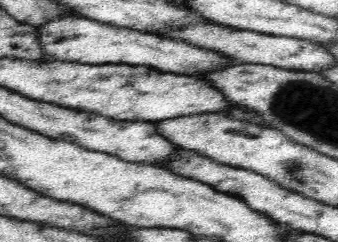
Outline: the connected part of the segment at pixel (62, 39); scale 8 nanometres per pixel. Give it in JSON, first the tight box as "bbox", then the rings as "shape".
{"bbox":[38,17,236,77],"shape":[[[84,17],[76,20],[57,20],[38,28],[38,32],[40,44],[48,55],[54,55],[60,61],[78,61],[84,65],[146,65],[158,69],[160,73],[200,77],[206,73],[223,71],[226,67],[236,64],[228,56],[206,47],[198,47],[171,37],[156,37],[128,29],[118,29]]]}

